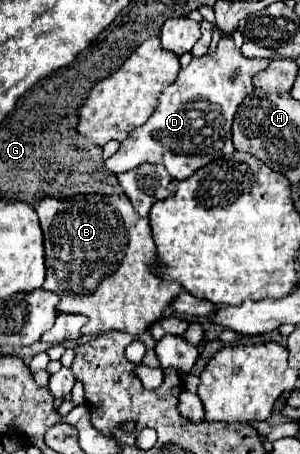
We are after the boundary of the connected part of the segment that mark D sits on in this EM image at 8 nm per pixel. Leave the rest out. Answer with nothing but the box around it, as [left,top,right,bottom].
[105,37,269,181]

